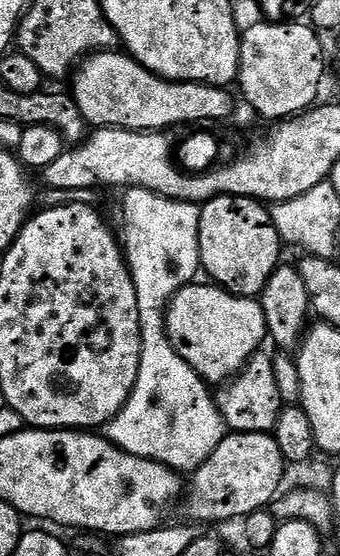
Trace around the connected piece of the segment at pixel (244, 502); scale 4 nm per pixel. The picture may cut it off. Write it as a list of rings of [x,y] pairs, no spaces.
[[[225,434],[218,449],[210,453],[198,470],[191,472],[192,488],[186,491],[187,518],[197,525],[209,525],[224,523],[227,519],[240,521],[245,515],[265,510],[281,494],[284,470],[286,464],[275,434]]]

